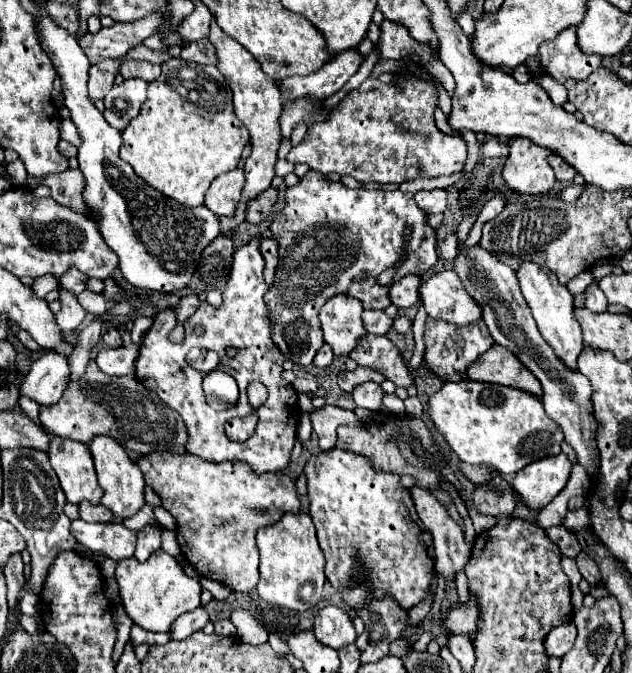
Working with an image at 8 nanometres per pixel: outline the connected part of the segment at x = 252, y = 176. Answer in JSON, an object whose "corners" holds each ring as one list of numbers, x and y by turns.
{"corners":[[215,16,211,20,211,34,209,34,209,42,215,46,217,50,217,68,219,72,225,76,229,88,233,90,233,106,235,106,235,114,237,118,247,126,249,134,251,134,251,156,245,162,245,188,243,188,243,196,239,202,239,208,235,212,235,216,231,218,221,218,221,230,233,230,237,228,243,220,245,220,245,204,247,200,257,198,263,190,267,190,271,186,271,180,275,176,273,168,277,162,277,148,283,140,281,132,279,132,279,114,281,114,281,92,277,88,277,82,271,80,257,64,255,56,251,56,247,52,247,48,243,48,237,40,231,40,217,24,215,24]]}

